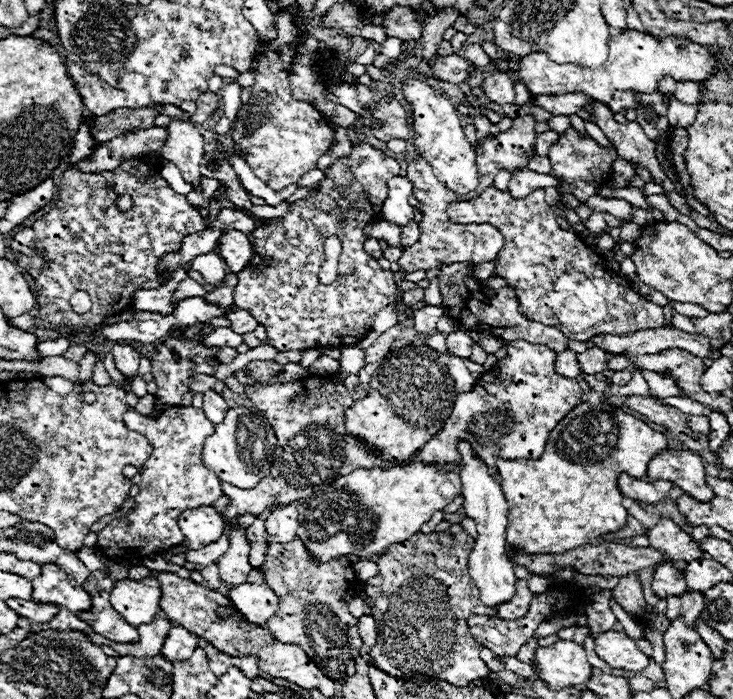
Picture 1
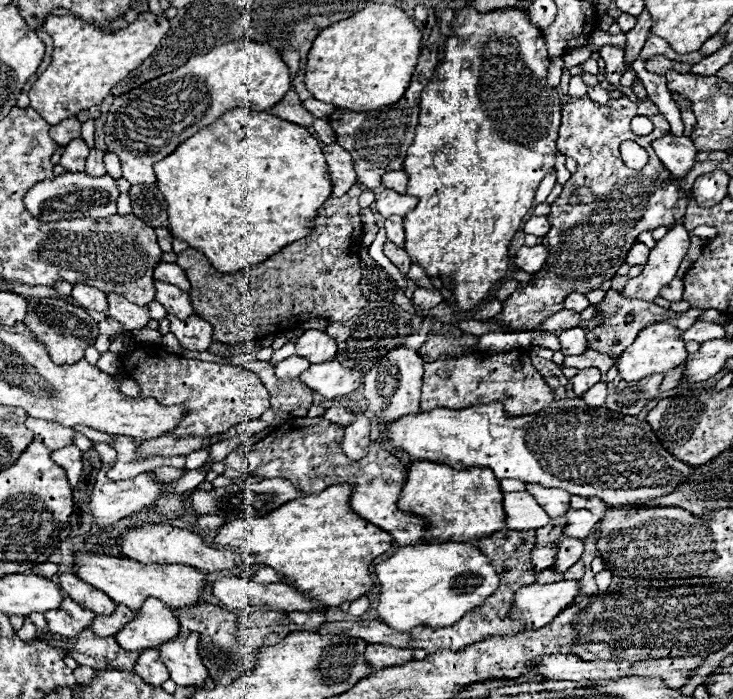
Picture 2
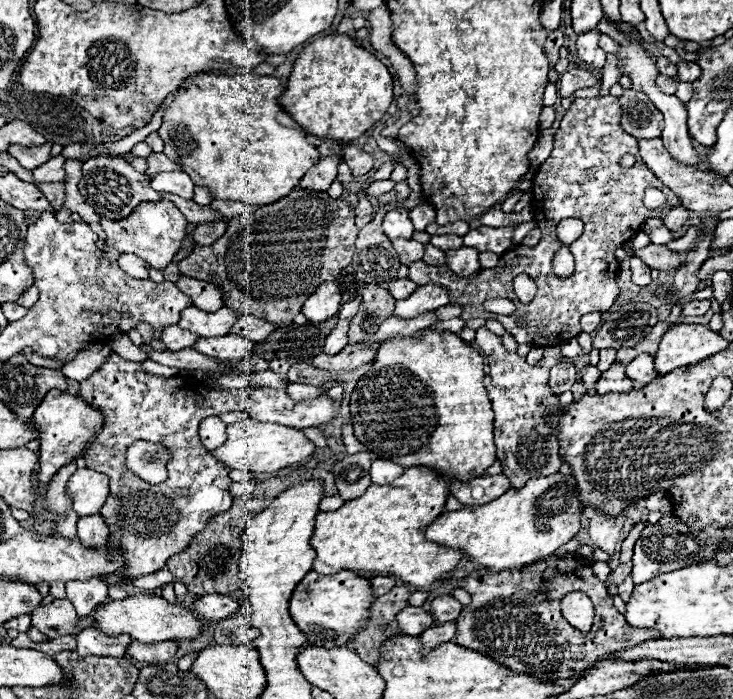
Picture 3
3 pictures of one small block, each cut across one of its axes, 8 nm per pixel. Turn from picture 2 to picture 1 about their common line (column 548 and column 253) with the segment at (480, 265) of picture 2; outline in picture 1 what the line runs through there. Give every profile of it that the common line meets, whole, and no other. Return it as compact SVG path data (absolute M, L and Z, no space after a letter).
M298 4L294 6L294 8L284 8L282 12L288 12L288 14L274 14L274 22L276 22L276 28L278 28L278 38L276 40L272 40L272 42L264 42L264 46L260 46L260 50L256 52L256 58L254 58L254 62L252 62L252 66L256 68L256 84L252 86L252 88L242 88L242 106L240 106L240 112L238 112L238 120L234 122L234 126L232 126L232 142L234 142L234 152L236 154L240 154L240 150L244 148L246 152L248 152L248 158L246 158L246 164L252 168L252 172L262 180L262 182L266 182L270 188L274 188L274 190L282 190L284 186L288 186L288 184L296 184L308 170L312 170L312 168L316 168L316 160L330 148L330 144L334 142L334 130L328 126L328 118L324 116L324 114L320 114L312 104L306 104L306 102L298 102L298 100L294 100L292 96L290 96L290 84L288 84L288 74L290 74L290 70L292 70L292 60L294 60L294 56L296 56L296 46L300 44L300 32L298 32L298 28L292 24L294 22L294 14L296 14L296 8L298 8Z

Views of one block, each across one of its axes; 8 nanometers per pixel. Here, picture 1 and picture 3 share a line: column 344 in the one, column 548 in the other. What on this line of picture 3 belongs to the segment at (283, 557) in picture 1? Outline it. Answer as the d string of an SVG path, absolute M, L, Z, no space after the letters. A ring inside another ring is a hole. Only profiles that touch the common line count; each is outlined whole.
M550 556L524 572L478 570L464 578L464 590L470 592L472 602L462 608L456 620L456 644L478 650L512 670L536 678L580 678L606 654L662 638L656 630L628 626L626 618L614 608L604 582L600 582L590 566L578 558ZM578 572L582 572L582 576L578 576ZM574 590L584 592L594 600L596 618L588 634L570 626L560 614L560 600Z

